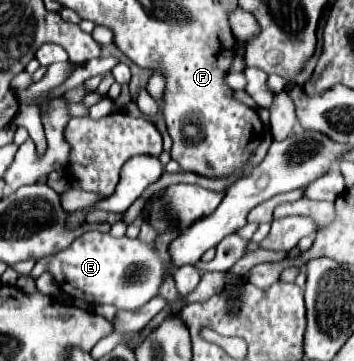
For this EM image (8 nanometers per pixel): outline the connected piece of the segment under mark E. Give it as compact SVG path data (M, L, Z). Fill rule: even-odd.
M173 227L159 233L153 245L141 239L85 231L85 235L75 239L67 249L39 259L31 271L31 277L37 279L43 273L51 273L59 289L69 297L81 297L91 305L115 305L123 311L137 311L159 295L163 281L173 273L175 265L169 257L169 243L175 241L183 231L185 227Z

